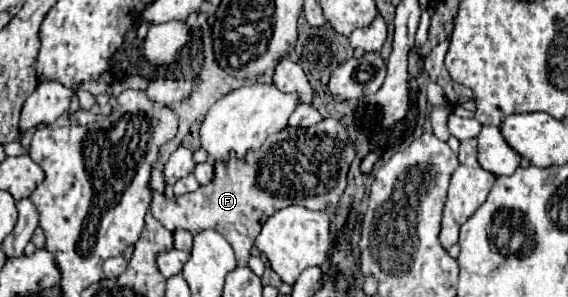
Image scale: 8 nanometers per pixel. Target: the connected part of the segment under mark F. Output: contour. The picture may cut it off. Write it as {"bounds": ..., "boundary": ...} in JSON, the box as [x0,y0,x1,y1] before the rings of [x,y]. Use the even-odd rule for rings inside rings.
{"bounds":[150,117,356,267],"boundary":[[[328,117],[306,131],[304,127],[286,127],[284,131],[270,135],[264,147],[246,153],[242,159],[230,155],[226,161],[216,161],[212,183],[198,187],[194,193],[174,199],[154,193],[150,213],[168,231],[186,229],[198,233],[204,229],[216,229],[232,245],[238,267],[246,267],[262,223],[266,223],[266,219],[276,211],[290,205],[302,205],[314,211],[320,209],[328,215],[336,211],[354,157],[356,147],[348,137],[342,119]]]}

